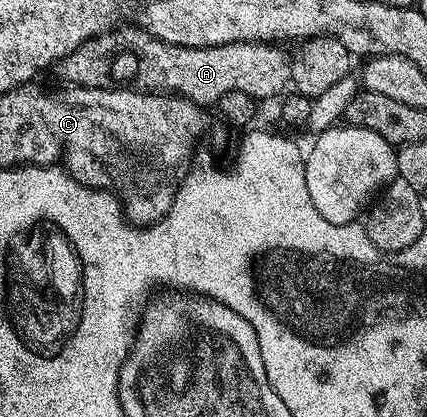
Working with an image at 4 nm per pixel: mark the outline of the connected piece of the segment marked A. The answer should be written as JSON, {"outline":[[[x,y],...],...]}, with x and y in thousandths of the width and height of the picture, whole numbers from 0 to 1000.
{"outline":[[[272,65],[190,103],[190,113],[143,139],[133,173],[159,206],[197,204],[211,213],[248,213],[269,137],[286,127],[319,127],[335,194],[344,201],[337,206],[347,216],[417,228],[457,252],[504,257],[511,254],[518,228],[529,228],[536,218],[574,218],[574,228],[600,237],[651,235],[681,194],[681,146],[653,118],[660,115],[651,106],[604,98],[536,103],[508,113],[415,113],[323,65]]]}

